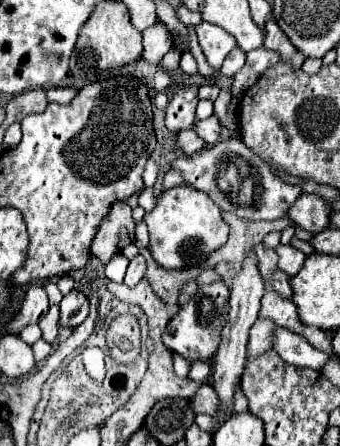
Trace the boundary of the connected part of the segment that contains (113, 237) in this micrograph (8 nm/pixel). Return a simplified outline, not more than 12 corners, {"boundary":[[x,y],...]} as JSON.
{"boundary":[[114,202],[90,254],[104,264],[134,242],[132,208]]}

